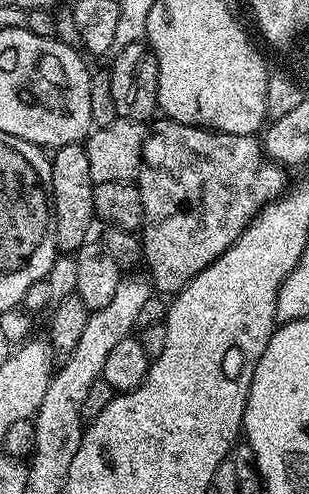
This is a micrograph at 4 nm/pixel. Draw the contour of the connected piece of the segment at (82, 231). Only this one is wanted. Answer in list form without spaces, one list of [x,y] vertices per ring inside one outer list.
[[[85,144],[60,145],[53,150],[50,157],[50,200],[52,202],[52,220],[54,222],[54,234],[59,250],[66,255],[77,254],[78,249],[87,244],[90,233],[90,224],[96,221],[94,212],[94,182],[88,175],[88,155]]]

